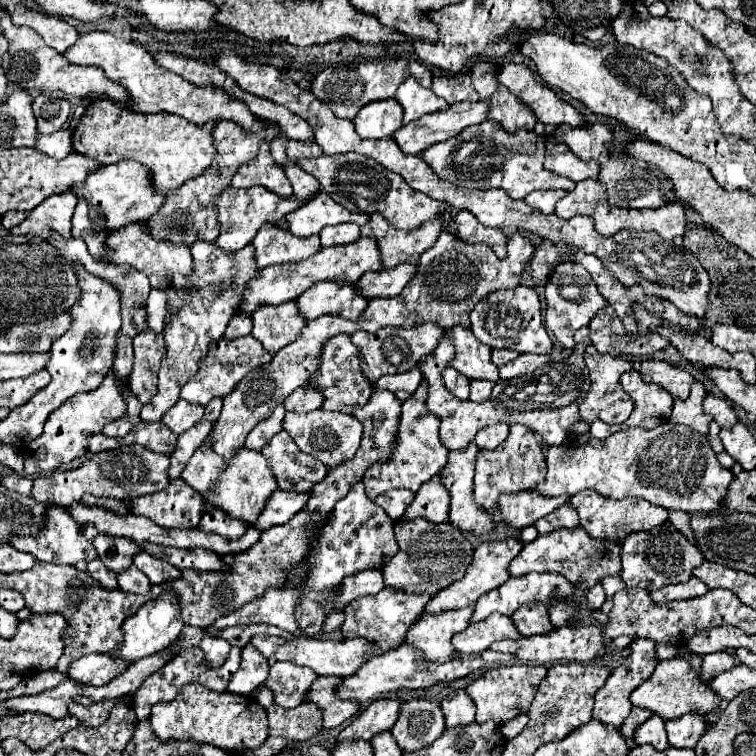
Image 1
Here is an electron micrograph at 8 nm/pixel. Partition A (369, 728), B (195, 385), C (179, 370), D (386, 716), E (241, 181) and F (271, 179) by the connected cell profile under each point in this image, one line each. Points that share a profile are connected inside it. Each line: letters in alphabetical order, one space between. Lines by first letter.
A D
B
C
E F

